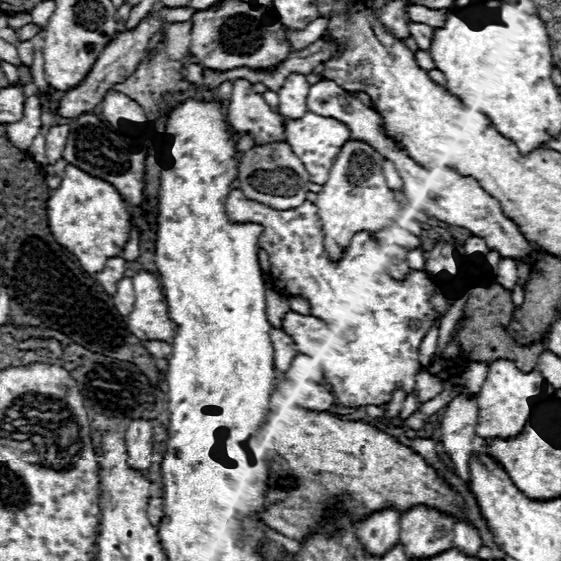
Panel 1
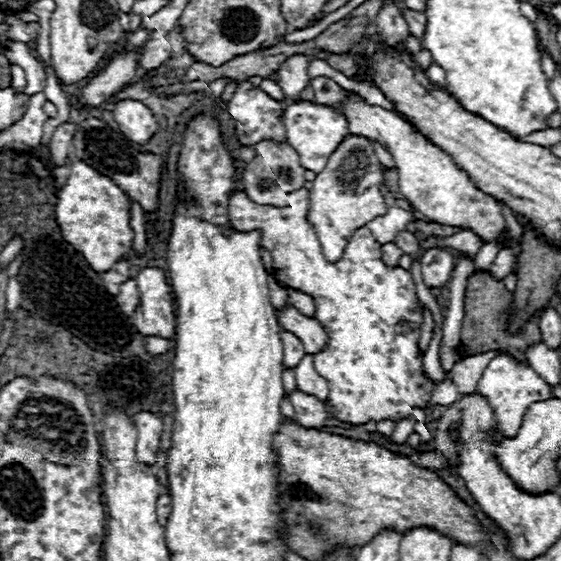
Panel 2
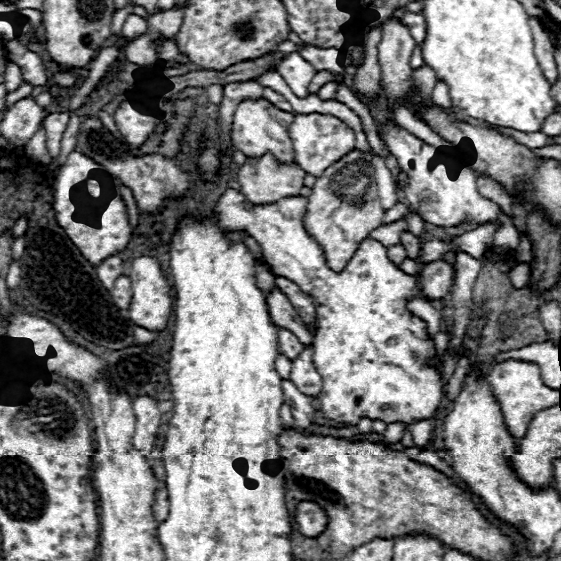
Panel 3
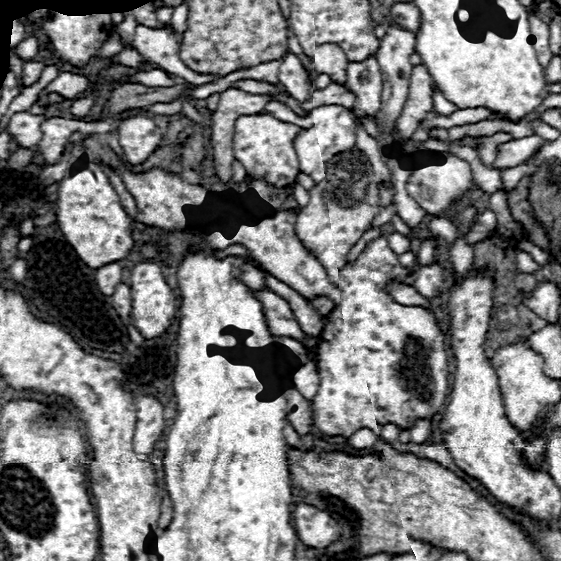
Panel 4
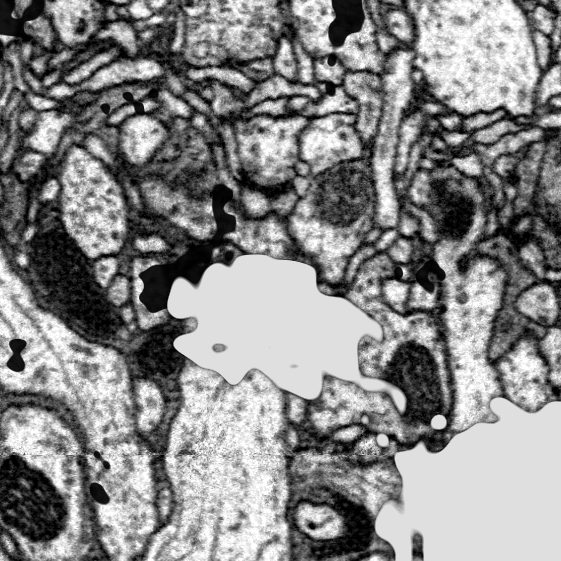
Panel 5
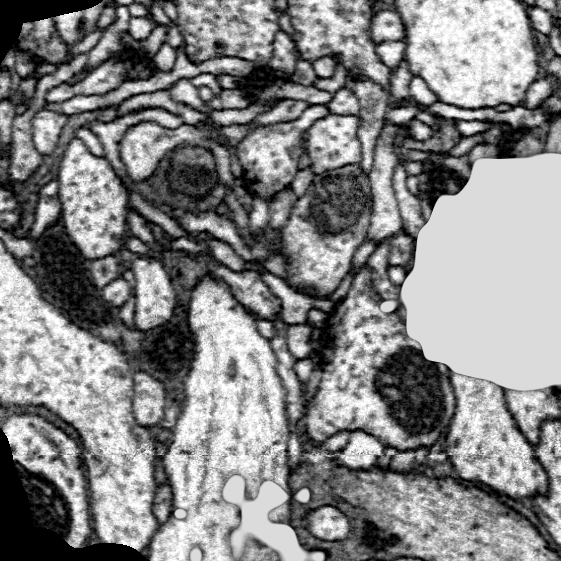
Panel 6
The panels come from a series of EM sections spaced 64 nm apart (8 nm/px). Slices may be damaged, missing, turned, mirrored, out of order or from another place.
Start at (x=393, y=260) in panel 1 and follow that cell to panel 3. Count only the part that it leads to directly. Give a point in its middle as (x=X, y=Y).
(x=397, y=253)

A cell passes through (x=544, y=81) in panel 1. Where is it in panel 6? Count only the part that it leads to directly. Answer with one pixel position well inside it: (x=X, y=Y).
(x=469, y=38)

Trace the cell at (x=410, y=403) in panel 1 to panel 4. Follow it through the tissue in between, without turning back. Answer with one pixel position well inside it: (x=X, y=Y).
(x=390, y=434)

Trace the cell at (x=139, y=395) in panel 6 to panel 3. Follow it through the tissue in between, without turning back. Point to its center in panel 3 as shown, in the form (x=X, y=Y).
(x=148, y=419)

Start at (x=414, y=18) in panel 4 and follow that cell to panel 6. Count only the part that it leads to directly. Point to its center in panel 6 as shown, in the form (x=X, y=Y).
(x=386, y=26)

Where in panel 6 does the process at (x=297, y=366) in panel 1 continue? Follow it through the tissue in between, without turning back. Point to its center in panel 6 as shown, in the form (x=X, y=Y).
(x=304, y=368)

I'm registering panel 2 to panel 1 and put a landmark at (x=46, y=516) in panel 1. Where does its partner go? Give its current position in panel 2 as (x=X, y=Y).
(x=52, y=517)

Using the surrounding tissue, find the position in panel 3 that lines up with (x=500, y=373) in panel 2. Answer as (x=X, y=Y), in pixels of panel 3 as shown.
(x=504, y=379)

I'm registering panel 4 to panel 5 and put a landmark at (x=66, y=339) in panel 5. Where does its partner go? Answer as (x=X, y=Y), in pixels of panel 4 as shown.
(x=67, y=347)

